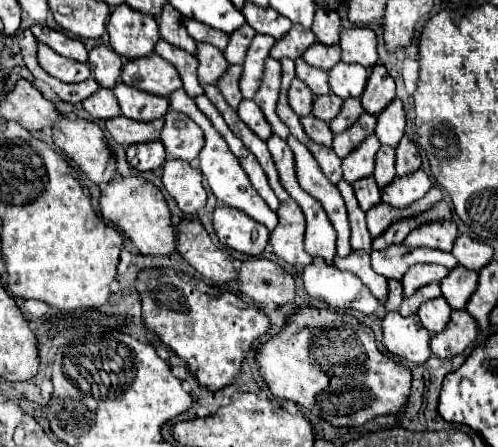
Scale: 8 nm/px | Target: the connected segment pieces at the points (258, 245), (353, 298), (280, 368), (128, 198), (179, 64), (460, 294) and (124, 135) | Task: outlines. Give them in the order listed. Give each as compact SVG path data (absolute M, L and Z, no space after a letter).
M216 207L214 209L214 231L220 243L246 253L246 255L260 255L268 243L268 229L246 213L234 207Z
M314 259L304 267L304 287L314 299L320 299L336 309L356 309L360 313L374 313L378 309L376 297L348 271L326 265L324 259Z
M298 309L294 313L294 321L290 321L280 335L258 349L256 361L270 391L278 399L294 401L324 421L328 419L334 427L358 427L378 415L396 415L406 407L410 397L410 369L380 353L374 343L374 331L360 325L356 317L332 313L328 309Z
M114 177L102 191L100 211L104 219L112 221L126 237L130 237L142 255L170 255L176 251L176 227L172 225L168 203L156 185L144 179L140 181L138 177Z
M160 39L160 41L156 43L154 51L156 51L162 59L170 61L170 63L178 69L178 73L180 73L180 77L182 77L182 81L184 81L184 89L186 89L186 93L188 93L190 97L198 97L198 95L204 93L202 87L200 87L200 83L198 83L198 77L196 77L198 59L196 59L194 55L186 53L186 51L180 49L180 47L170 45L170 43L164 41L164 39Z
M460 265L454 267L450 275L440 281L442 295L446 297L452 309L464 309L466 301L476 291L476 285L478 285L478 273Z
M124 115L112 117L104 121L106 129L110 135L124 147L134 145L134 143L144 143L144 141L158 141L160 131L164 125L164 119L154 119L154 121L132 121Z

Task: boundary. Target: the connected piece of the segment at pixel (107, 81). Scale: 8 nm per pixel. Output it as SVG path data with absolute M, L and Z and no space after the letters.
M96 45L90 55L86 65L90 67L94 79L108 89L114 89L116 83L120 83L120 73L122 73L122 57L112 51L108 45Z

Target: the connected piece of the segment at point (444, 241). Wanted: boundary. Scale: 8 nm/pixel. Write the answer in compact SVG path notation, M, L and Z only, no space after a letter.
M454 221L426 223L424 227L412 231L404 241L406 247L432 247L440 251L452 251L452 243L458 237Z

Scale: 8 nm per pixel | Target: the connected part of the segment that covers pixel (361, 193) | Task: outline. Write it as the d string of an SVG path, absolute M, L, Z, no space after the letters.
M372 175L356 181L354 183L354 191L356 191L356 199L358 199L362 211L368 211L370 207L380 203L380 189L378 189L378 185L376 185Z

